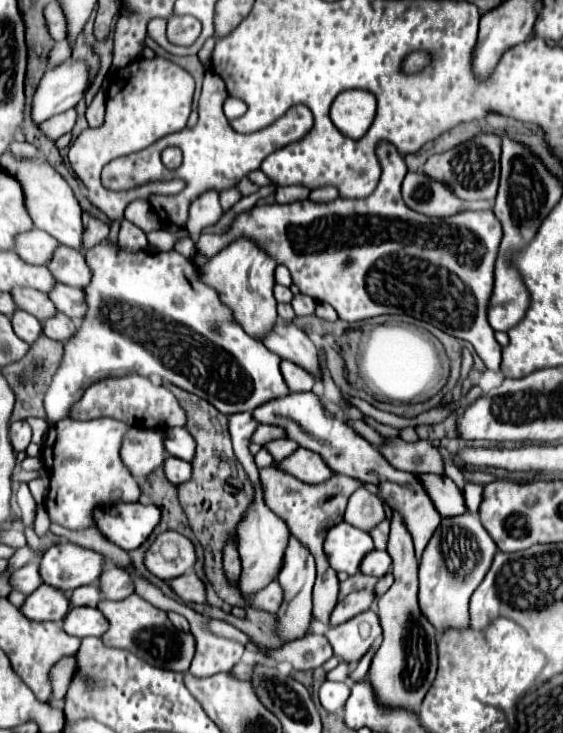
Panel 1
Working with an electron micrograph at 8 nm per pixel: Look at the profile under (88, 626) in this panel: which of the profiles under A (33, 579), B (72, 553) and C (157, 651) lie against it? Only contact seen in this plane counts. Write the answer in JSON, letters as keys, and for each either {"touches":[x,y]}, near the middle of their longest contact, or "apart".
{"A":"apart","B":"apart","C":{"touches":[106,620]}}

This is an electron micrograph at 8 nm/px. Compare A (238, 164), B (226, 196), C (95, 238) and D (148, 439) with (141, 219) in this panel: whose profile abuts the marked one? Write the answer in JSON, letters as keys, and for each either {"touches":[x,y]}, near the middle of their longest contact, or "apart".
{"A":{"touches":[156,213]},"B":"apart","C":"apart","D":"apart"}

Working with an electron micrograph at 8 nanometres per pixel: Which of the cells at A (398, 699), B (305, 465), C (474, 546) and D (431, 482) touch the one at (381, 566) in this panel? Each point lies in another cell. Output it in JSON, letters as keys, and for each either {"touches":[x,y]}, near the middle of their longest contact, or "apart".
{"A":{"touches":[390,558]},"B":"apart","C":"apart","D":"apart"}

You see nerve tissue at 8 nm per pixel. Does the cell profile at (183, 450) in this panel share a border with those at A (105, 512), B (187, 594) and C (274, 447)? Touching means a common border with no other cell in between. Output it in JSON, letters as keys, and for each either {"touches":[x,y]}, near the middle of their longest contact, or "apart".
{"A":"apart","B":"apart","C":"apart"}

